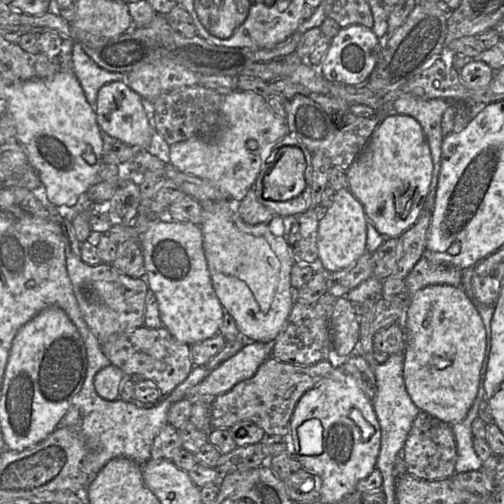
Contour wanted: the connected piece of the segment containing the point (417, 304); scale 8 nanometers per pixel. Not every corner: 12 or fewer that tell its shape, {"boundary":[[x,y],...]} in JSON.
{"boundary":[[459,286],[404,311],[403,377],[420,411],[463,420],[486,331]]}

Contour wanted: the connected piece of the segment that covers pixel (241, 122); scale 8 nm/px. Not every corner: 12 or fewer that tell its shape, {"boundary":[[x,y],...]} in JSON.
{"boundary":[[251,91],[222,95],[215,137],[170,145],[179,171],[241,202],[286,119]]}

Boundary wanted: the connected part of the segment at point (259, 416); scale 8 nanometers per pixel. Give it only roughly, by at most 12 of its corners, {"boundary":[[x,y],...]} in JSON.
{"boundary":[[270,356],[214,398],[211,428],[287,438],[299,399],[334,369]]}

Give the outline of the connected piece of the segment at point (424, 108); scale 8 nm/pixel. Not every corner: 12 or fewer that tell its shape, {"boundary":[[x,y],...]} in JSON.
{"boundary":[[398,97],[396,114],[422,127],[433,161],[424,211],[433,211],[444,139],[441,120],[450,102]]}

